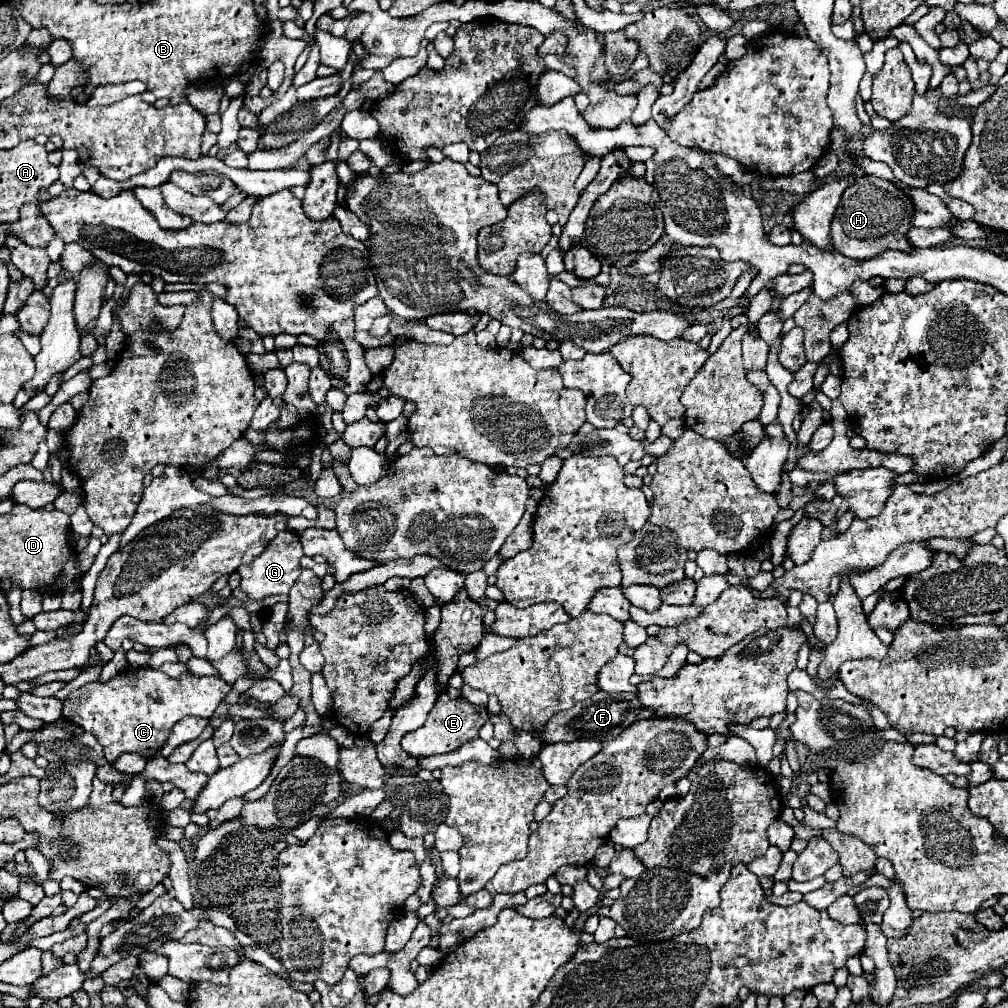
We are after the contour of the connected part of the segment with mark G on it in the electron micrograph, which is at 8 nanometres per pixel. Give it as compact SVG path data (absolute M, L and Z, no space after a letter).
M291 530L279 532L279 536L273 538L273 542L265 548L265 552L255 558L251 564L247 566L239 566L239 574L241 574L241 584L239 588L249 596L249 600L263 600L267 596L273 594L287 594L289 588L295 584L295 580L301 576L301 558L303 558L303 548L299 542L299 536Z

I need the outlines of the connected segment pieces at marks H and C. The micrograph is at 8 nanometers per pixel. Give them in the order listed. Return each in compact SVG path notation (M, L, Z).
M873 174L855 176L855 180L843 192L831 224L833 248L843 256L855 260L869 260L887 250L911 252L915 248L909 244L907 234L913 228L911 224L913 214L915 214L913 200L907 198L905 192L899 190L895 182L877 178Z
M131 668L129 674L117 674L107 683L88 683L79 690L71 692L71 696L63 702L63 716L71 720L77 726L83 726L85 732L93 734L99 744L105 748L105 760L111 764L121 754L133 752L143 758L151 758L159 754L163 748L167 736L171 734L171 728L185 716L199 716L199 718L211 718L217 704L227 696L231 686L215 676L183 676L183 678L169 678L161 670L149 670L149 668Z

